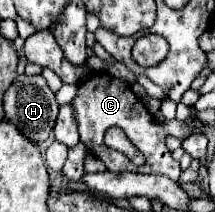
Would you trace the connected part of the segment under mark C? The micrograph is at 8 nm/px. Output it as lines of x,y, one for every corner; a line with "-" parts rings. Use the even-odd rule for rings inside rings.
92,72
88,80
78,84
76,98
72,100
74,116
76,116
76,126
80,132
80,140
86,144
88,152
98,156
110,172
142,172
142,174
164,174
178,182
182,170
180,162
172,158
170,150
166,148
166,138
174,136
178,140
184,140
192,134
190,126
180,122
180,120
168,120
168,122
156,122
156,118
148,112
148,108
142,104
140,98
132,92
132,88
122,80
106,72
-
112,126
118,126
126,132
130,142
144,154
146,164
144,166
134,166
122,152
116,152
104,144
104,132

